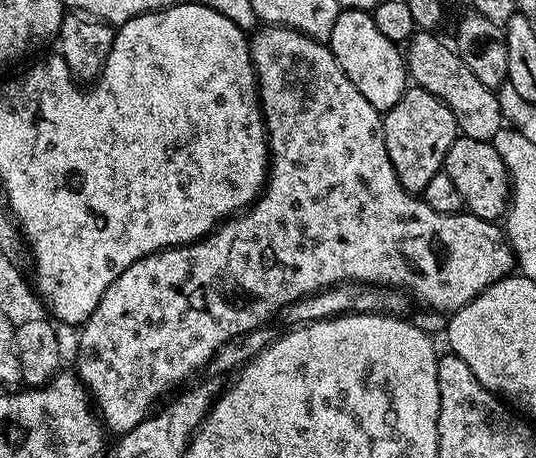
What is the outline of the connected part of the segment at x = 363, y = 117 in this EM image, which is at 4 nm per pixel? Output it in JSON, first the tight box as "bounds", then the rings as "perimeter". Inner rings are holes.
{"bounds":[75,25,516,433],"perimeter":[[[263,25],[250,36],[251,60],[255,66],[255,78],[259,81],[259,102],[263,105],[263,122],[267,124],[267,142],[269,144],[269,170],[267,182],[250,208],[222,222],[210,235],[189,243],[186,247],[167,247],[164,251],[155,251],[138,259],[101,297],[97,309],[87,322],[82,324],[79,335],[79,352],[75,355],[75,367],[79,380],[86,386],[97,414],[105,424],[108,432],[122,433],[133,429],[146,419],[156,406],[155,402],[166,391],[174,392],[182,379],[187,379],[198,367],[203,367],[230,339],[238,335],[247,335],[258,327],[274,320],[284,307],[289,306],[306,295],[315,295],[318,291],[335,286],[336,283],[374,283],[377,287],[398,289],[408,296],[420,299],[427,307],[435,311],[454,313],[462,309],[469,301],[473,301],[485,289],[489,289],[497,281],[507,278],[516,270],[515,252],[511,250],[511,242],[507,240],[507,232],[498,222],[482,219],[470,213],[458,215],[442,215],[437,209],[429,209],[429,205],[418,194],[406,191],[397,181],[397,173],[389,161],[389,153],[385,149],[383,136],[383,115],[349,81],[349,77],[341,69],[337,57],[326,42],[307,36],[293,28],[274,25]]]}

